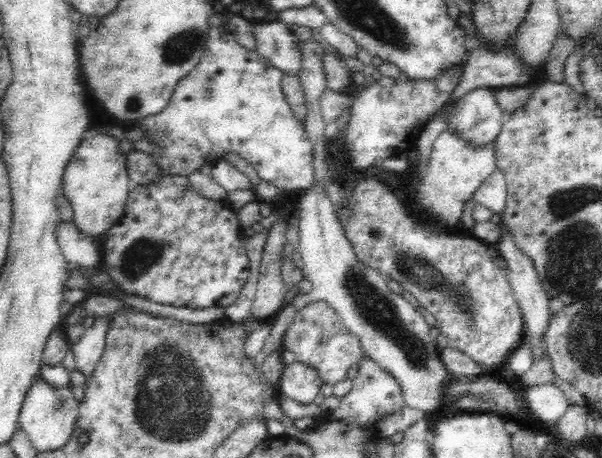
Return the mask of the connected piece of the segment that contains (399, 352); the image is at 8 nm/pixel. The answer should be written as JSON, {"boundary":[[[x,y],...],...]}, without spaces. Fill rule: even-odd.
{"boundary":[[[316,40],[299,41],[302,69],[298,71],[306,107],[303,126],[313,145],[313,170],[315,182],[298,195],[300,213],[299,252],[304,263],[305,279],[312,284],[312,291],[306,295],[293,297],[291,305],[296,312],[305,305],[317,301],[328,302],[336,310],[344,326],[359,339],[363,352],[376,362],[399,383],[408,407],[422,410],[427,416],[436,415],[436,409],[446,405],[444,397],[448,385],[449,371],[439,357],[437,340],[430,336],[430,326],[424,316],[403,296],[396,295],[388,288],[387,281],[368,264],[360,262],[352,250],[348,236],[338,220],[338,213],[322,183],[335,181],[328,160],[328,139],[324,138],[326,121],[320,111],[320,95],[327,88],[322,67],[325,47]]]}

